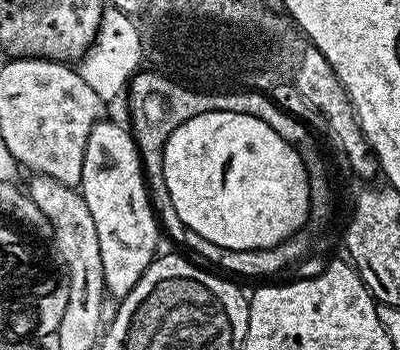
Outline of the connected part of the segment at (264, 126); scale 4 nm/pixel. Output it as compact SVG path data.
M209 111L201 115L193 115L193 119L181 123L181 127L177 127L173 131L173 135L169 135L163 148L163 161L165 184L169 189L174 210L177 211L181 223L188 231L201 235L201 239L215 243L218 247L231 249L272 248L283 241L288 241L295 232L308 224L313 198L311 184L307 178L307 168L301 155L292 145L285 143L285 139L281 139L281 135L277 135L277 131L273 131L273 127L269 127L269 123L261 123L261 119L257 119L253 115L245 115L237 111Z

